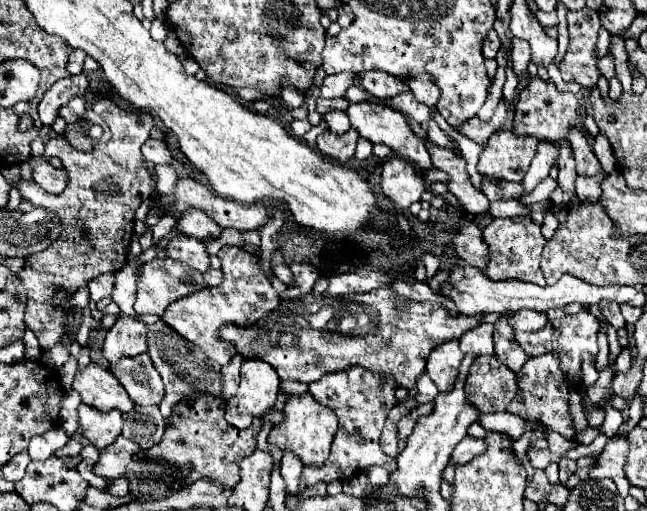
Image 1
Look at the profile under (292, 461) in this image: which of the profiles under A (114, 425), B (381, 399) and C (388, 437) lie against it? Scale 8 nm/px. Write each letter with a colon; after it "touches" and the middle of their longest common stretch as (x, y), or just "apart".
A: apart
B: touches (299, 479)
C: apart

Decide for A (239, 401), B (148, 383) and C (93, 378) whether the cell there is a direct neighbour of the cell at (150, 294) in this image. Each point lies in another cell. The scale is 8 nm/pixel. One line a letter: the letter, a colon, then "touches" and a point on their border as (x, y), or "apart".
A: apart
B: apart
C: apart

